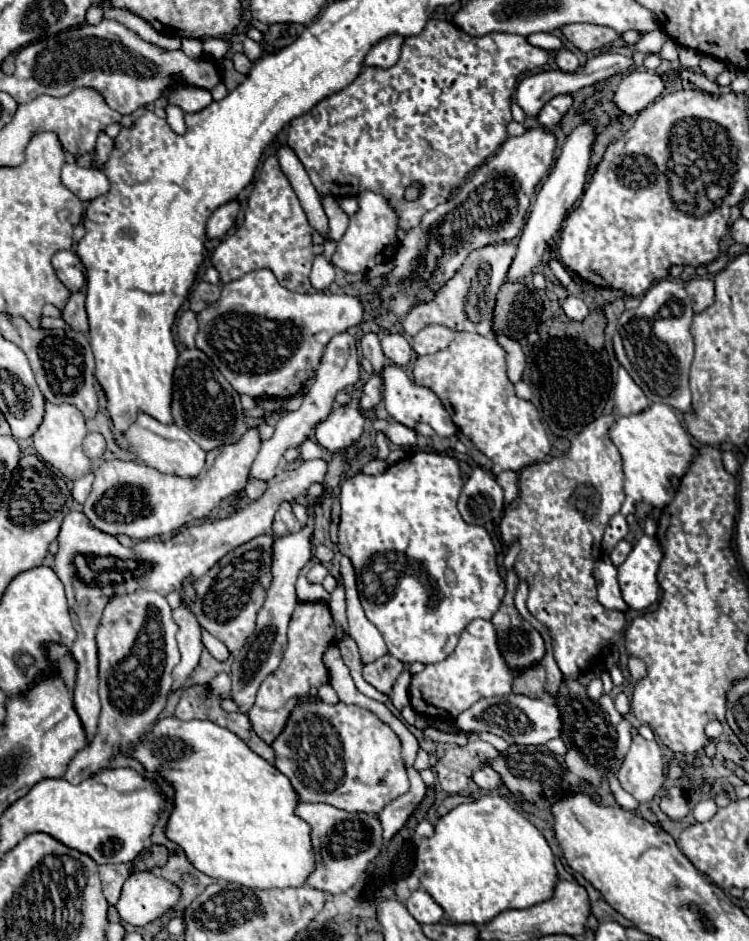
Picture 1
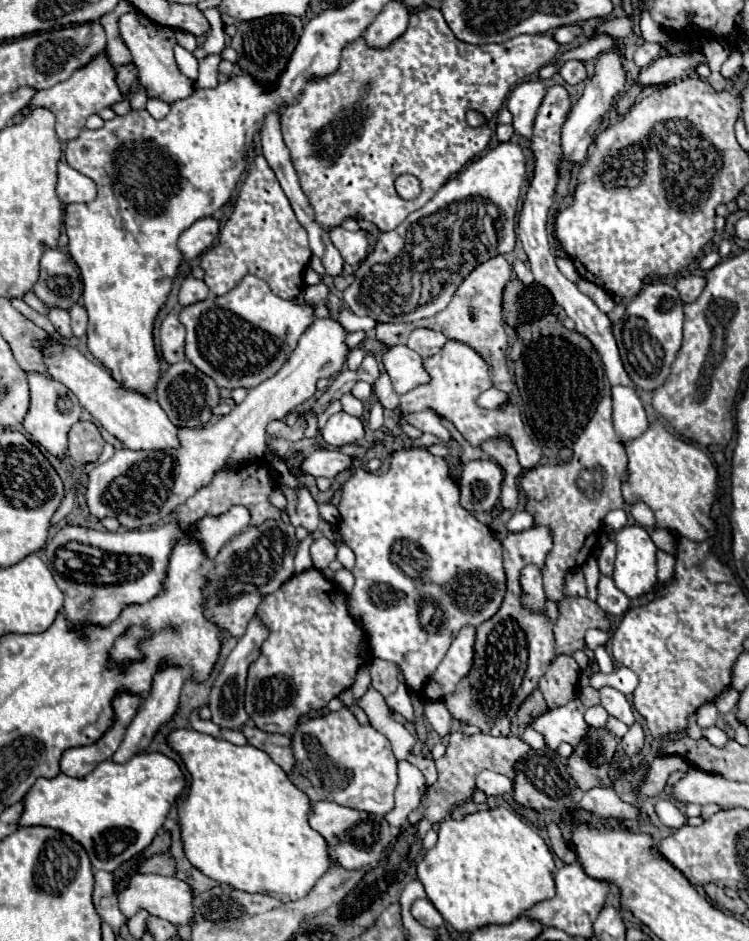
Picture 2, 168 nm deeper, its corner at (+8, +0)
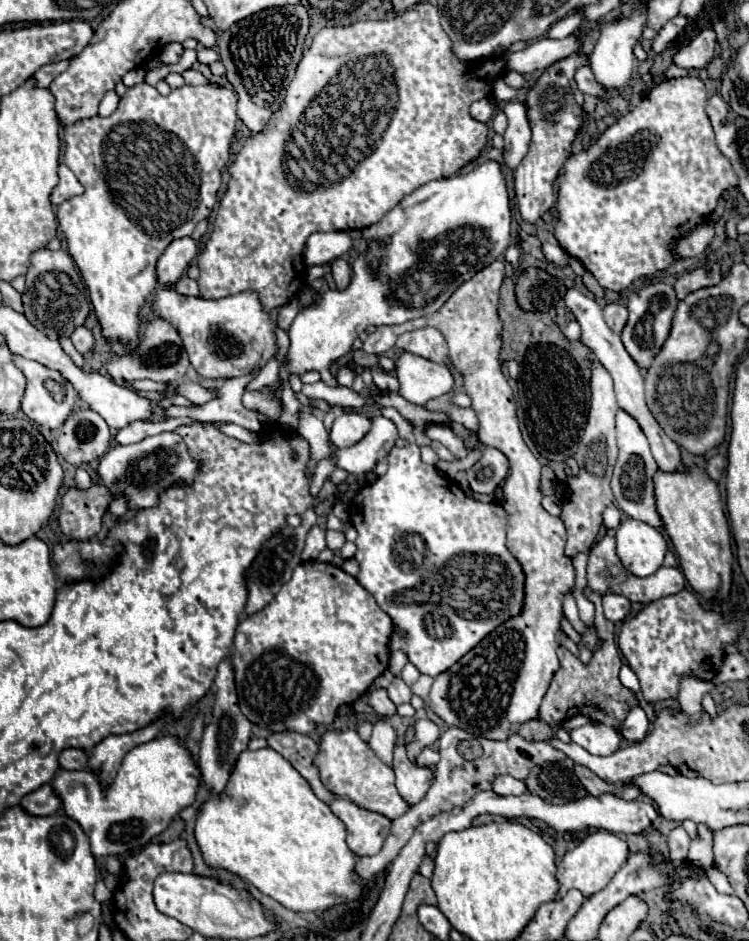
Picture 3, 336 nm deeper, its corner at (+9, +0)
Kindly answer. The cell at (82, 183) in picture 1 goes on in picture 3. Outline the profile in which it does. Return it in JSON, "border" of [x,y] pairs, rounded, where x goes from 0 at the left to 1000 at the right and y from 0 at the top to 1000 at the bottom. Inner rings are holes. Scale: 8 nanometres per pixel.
{"border":[[[79,175],[79,194],[76,199],[71,201],[68,205],[68,216],[71,218],[79,218],[95,209],[103,209],[103,207],[111,207],[111,197],[105,194],[105,190],[100,188],[100,184],[89,177],[89,175]]]}

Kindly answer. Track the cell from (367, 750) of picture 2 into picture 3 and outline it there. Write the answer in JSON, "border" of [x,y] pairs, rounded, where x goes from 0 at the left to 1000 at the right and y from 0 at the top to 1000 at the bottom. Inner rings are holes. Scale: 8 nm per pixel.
{"border":[[[474,775],[434,777],[423,792],[426,792],[426,798],[421,802],[418,813],[426,819],[429,832],[442,843],[463,847],[471,853],[477,853],[479,858],[509,864],[517,870],[530,870],[533,866],[538,866],[546,860],[546,855],[538,853],[538,849],[533,847],[533,843],[525,834],[525,828],[527,828],[525,817],[501,802],[501,798],[477,781]]]}

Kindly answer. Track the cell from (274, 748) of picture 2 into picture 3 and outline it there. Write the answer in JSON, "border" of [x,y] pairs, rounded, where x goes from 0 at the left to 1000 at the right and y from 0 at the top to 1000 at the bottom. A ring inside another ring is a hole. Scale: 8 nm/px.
{"border":[[[378,777],[378,779],[362,779],[356,783],[356,792],[362,796],[367,796],[372,802],[378,802],[407,828],[410,832],[415,834],[418,843],[439,853],[442,849],[450,849],[450,845],[442,845],[426,830],[426,824],[418,815],[418,804],[421,804],[421,798],[423,798],[423,787],[418,787],[415,783],[410,781],[399,781],[399,779],[386,779],[386,777]]]}

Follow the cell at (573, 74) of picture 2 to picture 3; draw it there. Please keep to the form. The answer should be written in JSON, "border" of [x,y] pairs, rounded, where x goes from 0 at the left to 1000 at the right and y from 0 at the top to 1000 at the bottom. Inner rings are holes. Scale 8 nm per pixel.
{"border":[[[776,69],[768,75],[768,88],[770,88],[770,92],[773,92],[776,99],[792,101],[792,103],[805,103],[808,101],[805,92],[800,92],[800,88],[794,88],[794,82],[792,82],[786,69]]]}

